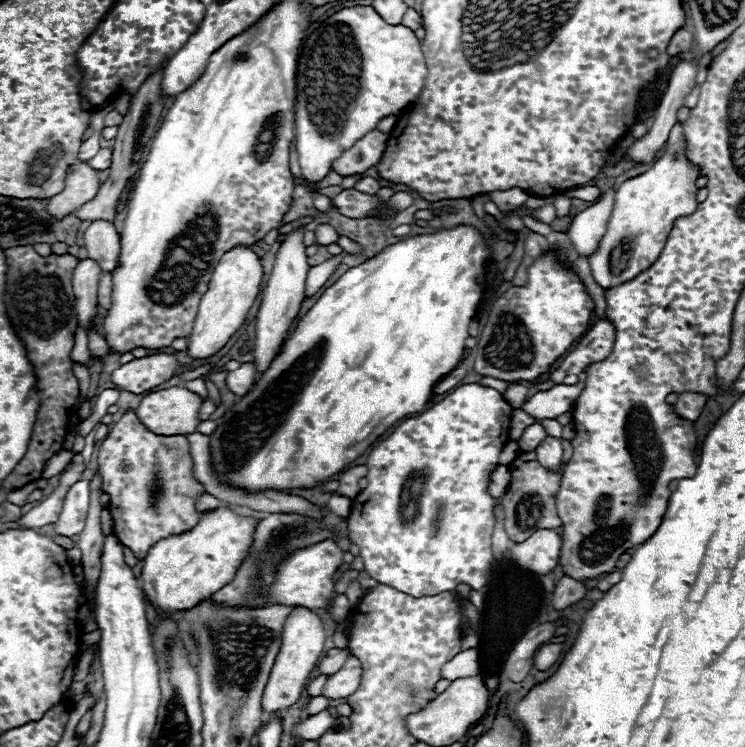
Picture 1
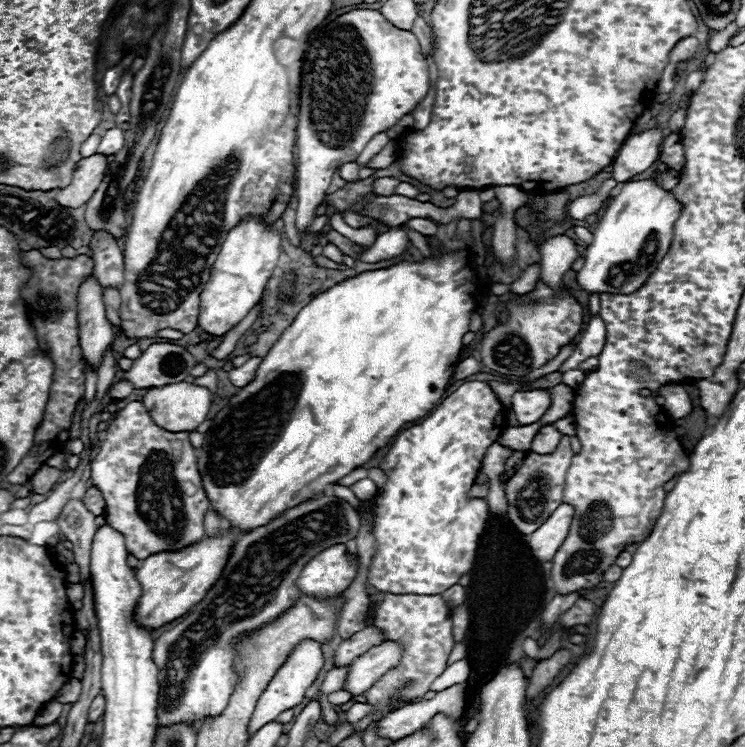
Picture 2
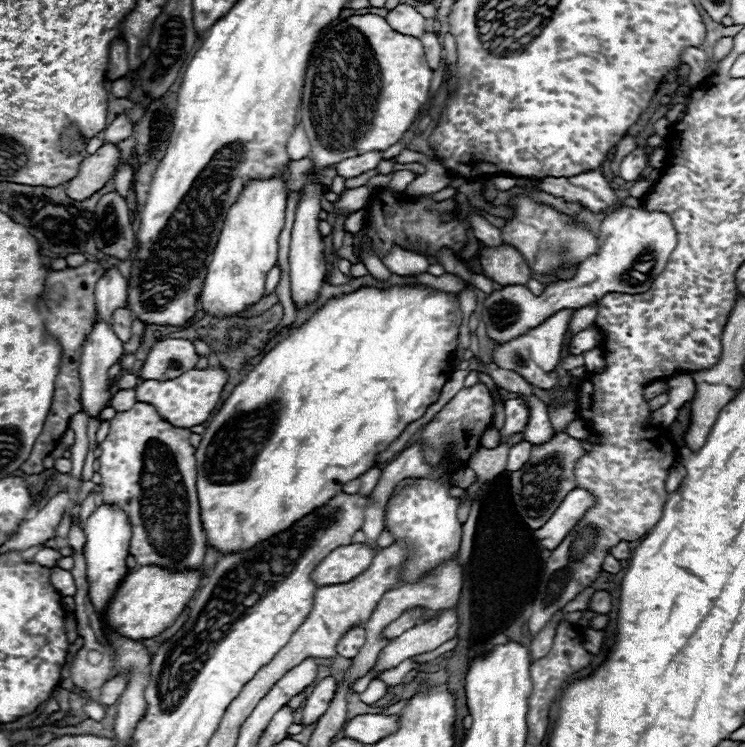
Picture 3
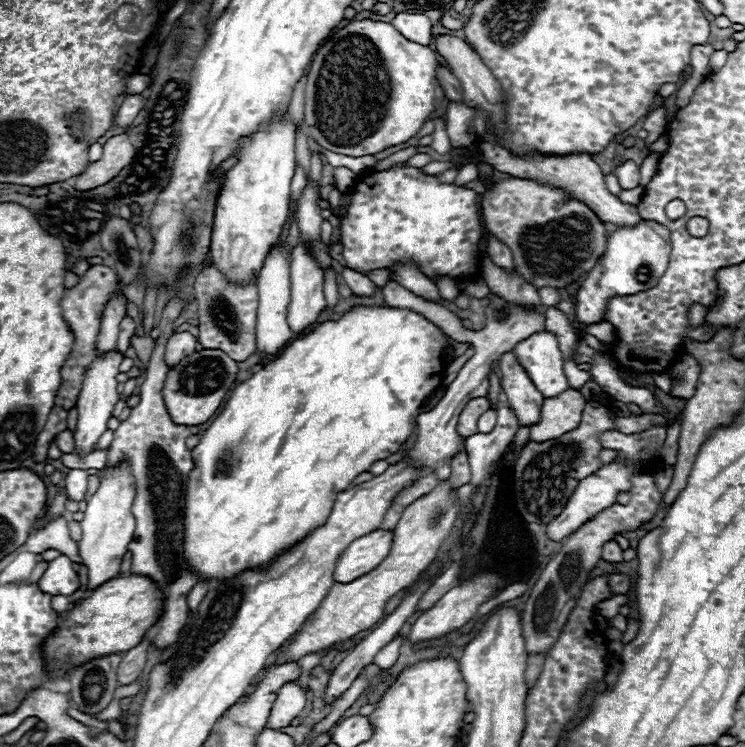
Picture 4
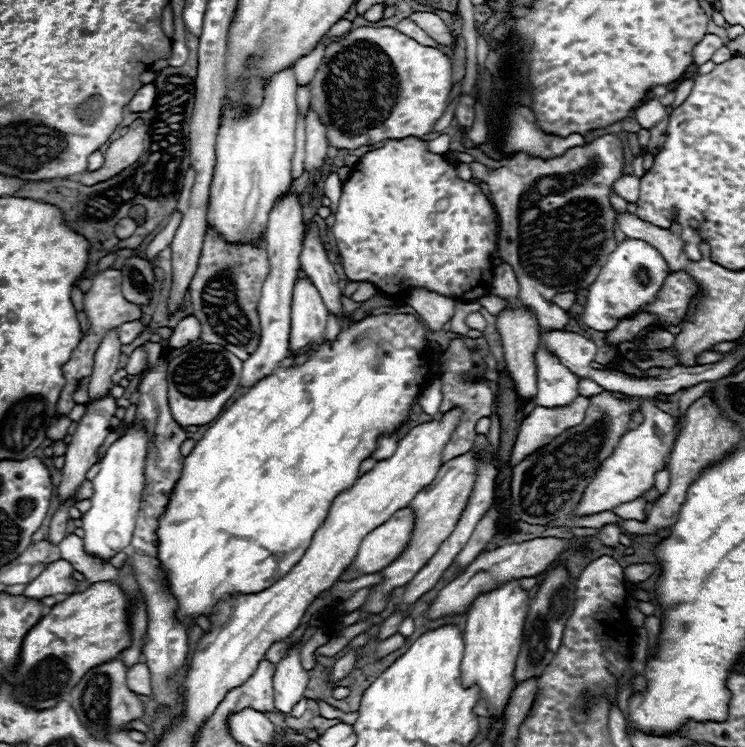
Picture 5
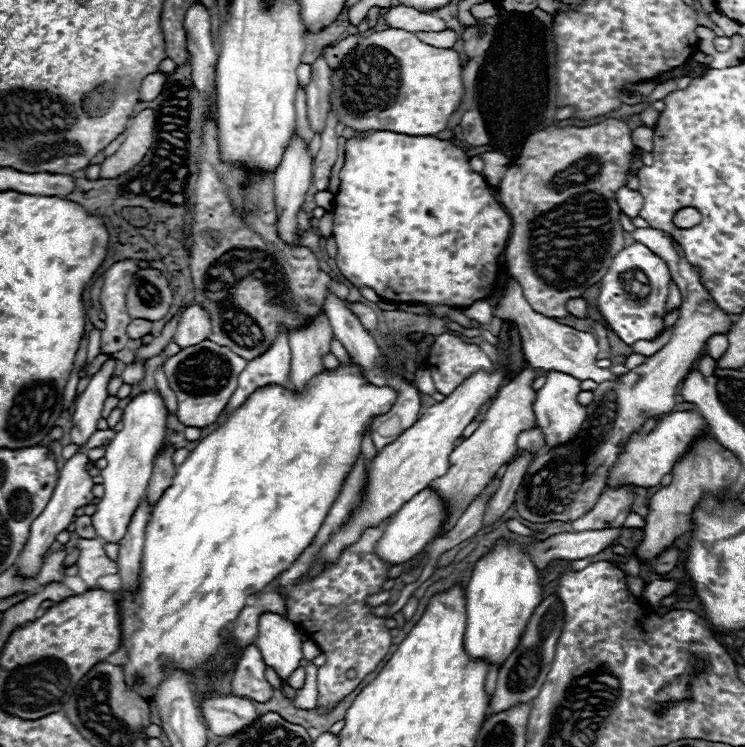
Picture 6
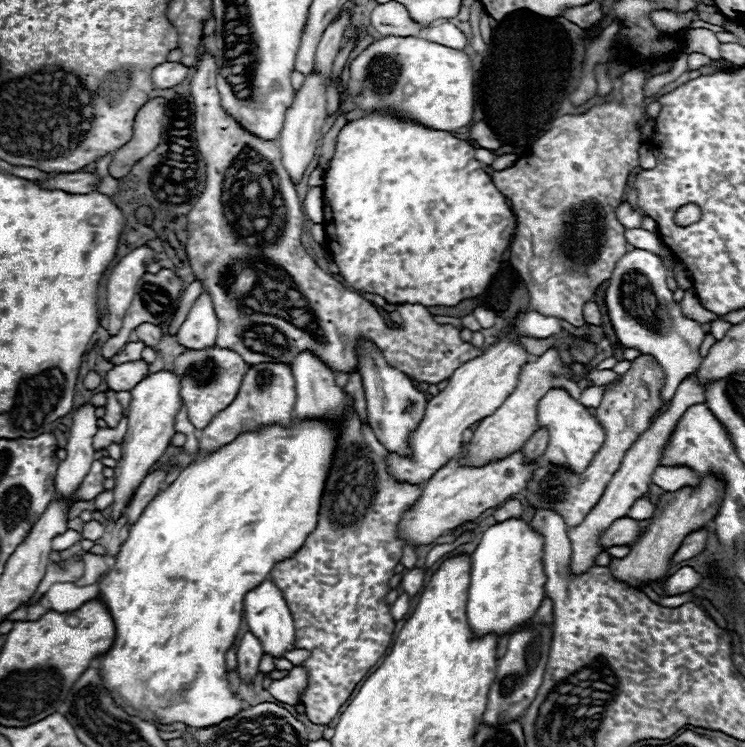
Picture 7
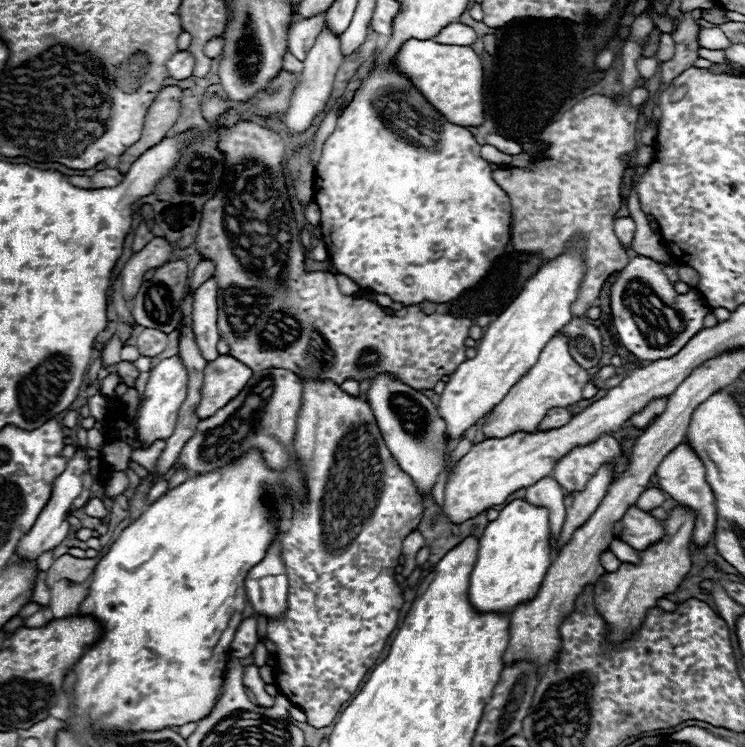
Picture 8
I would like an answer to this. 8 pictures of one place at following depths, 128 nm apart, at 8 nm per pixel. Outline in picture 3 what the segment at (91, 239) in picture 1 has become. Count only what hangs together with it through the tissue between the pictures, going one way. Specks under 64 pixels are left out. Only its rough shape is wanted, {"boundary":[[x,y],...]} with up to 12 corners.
{"boundary":[[108,268],[96,282],[98,316],[124,308],[128,282],[118,268]]}

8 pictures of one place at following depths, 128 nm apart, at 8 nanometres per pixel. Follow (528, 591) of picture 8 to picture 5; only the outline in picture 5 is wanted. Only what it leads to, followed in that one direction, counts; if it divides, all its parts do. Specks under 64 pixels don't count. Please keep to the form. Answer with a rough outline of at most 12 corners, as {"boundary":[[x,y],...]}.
{"boundary":[[514,580],[466,616],[462,684],[490,724],[516,690],[528,592]]}

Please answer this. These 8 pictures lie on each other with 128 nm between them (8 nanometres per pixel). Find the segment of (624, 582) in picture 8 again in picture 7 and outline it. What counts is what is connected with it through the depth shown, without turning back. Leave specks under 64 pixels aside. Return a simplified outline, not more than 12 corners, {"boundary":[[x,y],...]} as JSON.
{"boundary":[[724,482],[664,492],[652,524],[612,558],[610,572],[638,588],[664,580],[680,542],[712,522]]}

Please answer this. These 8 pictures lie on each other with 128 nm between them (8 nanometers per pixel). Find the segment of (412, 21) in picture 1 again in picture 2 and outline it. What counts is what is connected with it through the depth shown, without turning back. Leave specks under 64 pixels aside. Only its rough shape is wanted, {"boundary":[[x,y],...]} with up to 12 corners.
{"boundary":[[422,16],[414,20],[412,32],[422,50],[432,48],[432,30]]}

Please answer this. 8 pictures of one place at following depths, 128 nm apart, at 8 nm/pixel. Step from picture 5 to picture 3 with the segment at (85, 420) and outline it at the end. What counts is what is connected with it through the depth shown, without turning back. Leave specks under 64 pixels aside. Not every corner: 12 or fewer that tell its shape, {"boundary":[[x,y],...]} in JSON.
{"boundary":[[110,324],[82,344],[82,408],[98,416],[112,398],[108,370],[124,356]]}

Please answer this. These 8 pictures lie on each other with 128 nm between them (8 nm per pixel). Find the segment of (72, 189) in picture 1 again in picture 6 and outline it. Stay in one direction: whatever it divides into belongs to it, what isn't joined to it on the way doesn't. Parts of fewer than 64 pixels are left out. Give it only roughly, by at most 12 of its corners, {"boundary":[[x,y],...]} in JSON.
{"boundary":[[154,112],[132,118],[122,146],[102,162],[100,178],[134,168],[152,144]]}

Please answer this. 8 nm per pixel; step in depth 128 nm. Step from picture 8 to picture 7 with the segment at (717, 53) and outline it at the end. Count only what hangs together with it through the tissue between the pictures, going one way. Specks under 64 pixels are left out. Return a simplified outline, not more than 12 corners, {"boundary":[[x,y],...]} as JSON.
{"boundary":[[688,54],[688,70],[696,70],[712,64],[713,60],[704,54]]}

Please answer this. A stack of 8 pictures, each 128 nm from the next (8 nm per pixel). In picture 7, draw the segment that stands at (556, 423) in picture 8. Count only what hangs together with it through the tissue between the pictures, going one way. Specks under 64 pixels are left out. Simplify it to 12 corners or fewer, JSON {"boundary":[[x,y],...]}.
{"boundary":[[540,428],[528,444],[522,456],[526,462],[534,462],[544,454],[548,446],[548,432]]}

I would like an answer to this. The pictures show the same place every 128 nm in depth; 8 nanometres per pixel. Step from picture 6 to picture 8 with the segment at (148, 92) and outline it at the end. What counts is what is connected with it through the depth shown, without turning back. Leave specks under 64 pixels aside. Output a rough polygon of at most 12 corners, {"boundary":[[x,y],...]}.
{"boundary":[[188,50],[176,52],[166,62],[168,76],[192,76],[194,58]]}

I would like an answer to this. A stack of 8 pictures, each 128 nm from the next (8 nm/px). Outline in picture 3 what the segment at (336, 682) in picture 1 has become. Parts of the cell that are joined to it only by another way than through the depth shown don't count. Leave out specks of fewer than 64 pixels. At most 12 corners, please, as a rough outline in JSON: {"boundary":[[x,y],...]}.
{"boundary":[[456,610],[390,640],[378,654],[374,678],[416,654],[438,648],[458,632]]}

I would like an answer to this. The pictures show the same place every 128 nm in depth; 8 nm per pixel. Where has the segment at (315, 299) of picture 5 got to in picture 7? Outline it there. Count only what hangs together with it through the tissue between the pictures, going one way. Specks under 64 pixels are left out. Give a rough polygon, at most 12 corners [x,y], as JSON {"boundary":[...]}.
{"boundary":[[292,360],[294,418],[344,416],[318,526],[276,564],[328,724],[392,644],[384,598],[420,488],[332,370]]}

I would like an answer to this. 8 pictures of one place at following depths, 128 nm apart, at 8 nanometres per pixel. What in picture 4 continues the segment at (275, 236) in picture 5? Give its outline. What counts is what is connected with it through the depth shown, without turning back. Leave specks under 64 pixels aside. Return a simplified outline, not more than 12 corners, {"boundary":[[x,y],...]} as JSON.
{"boundary":[[274,246],[258,282],[256,348],[276,356],[286,322],[290,250]]}

